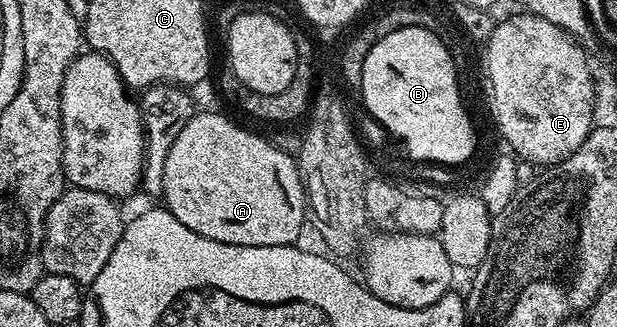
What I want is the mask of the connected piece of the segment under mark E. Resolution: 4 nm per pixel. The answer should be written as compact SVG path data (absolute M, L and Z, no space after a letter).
M505 17L499 33L486 38L487 73L485 85L489 89L485 105L491 108L491 117L499 133L511 144L510 152L516 158L524 157L538 167L550 167L564 161L585 143L591 134L594 119L594 83L589 75L588 54L576 38L559 33L555 25L547 25L540 17Z

